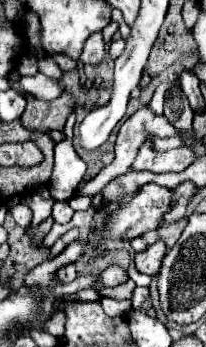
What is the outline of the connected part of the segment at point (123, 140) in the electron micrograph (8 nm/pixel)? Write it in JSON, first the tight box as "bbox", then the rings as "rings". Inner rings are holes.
{"bbox":[78,107,179,195],"rings":[[[149,107],[139,109],[133,113],[119,129],[117,143],[115,143],[115,159],[111,165],[107,165],[95,179],[87,181],[85,187],[78,191],[78,195],[91,195],[99,193],[107,183],[117,179],[119,175],[125,175],[131,169],[131,163],[145,141],[147,135],[159,135],[159,137],[179,137],[171,123],[167,123],[163,117],[157,117],[149,111]]]}

